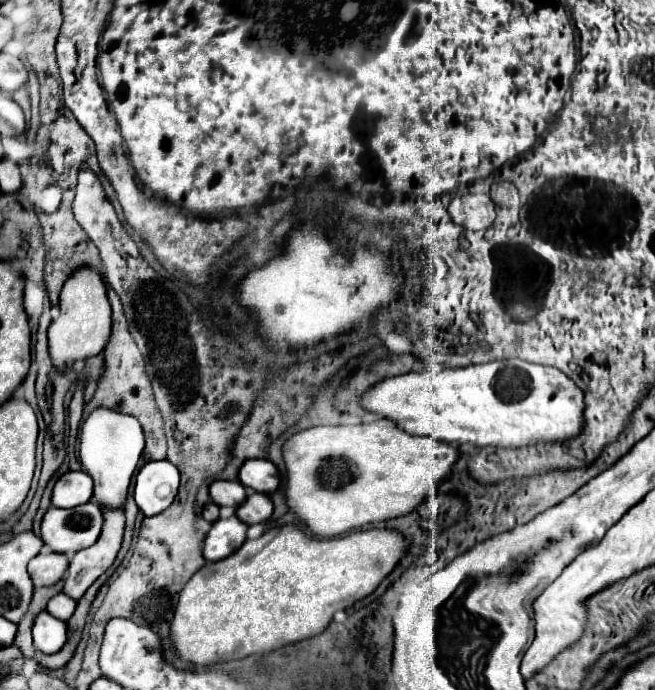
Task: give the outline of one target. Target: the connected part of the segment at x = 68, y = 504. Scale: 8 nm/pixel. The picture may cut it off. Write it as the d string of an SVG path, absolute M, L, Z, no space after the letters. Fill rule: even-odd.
M66 472L58 478L52 494L56 508L74 508L92 500L92 480L86 472Z

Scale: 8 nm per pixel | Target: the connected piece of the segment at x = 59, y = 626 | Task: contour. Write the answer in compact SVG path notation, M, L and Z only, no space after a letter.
M46 610L36 618L34 628L34 648L44 654L58 652L66 642L66 624L54 616L50 616Z

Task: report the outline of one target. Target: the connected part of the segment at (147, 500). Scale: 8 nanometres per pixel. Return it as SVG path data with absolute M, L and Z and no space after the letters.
M168 460L148 462L136 476L134 500L144 516L164 512L178 494L178 468Z

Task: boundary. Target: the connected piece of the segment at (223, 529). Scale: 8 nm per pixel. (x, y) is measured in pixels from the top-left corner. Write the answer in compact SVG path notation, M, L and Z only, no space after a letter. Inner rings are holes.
M236 516L216 520L204 542L204 558L216 562L234 554L246 542L246 530L248 526L242 524Z

